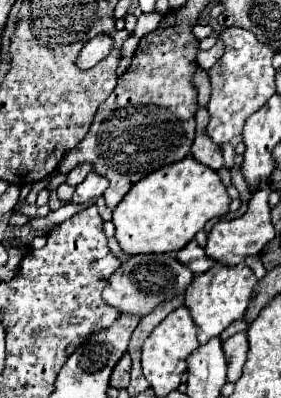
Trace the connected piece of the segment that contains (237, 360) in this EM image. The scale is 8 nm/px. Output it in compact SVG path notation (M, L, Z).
M236 333L232 335L228 341L224 341L224 353L226 353L226 361L228 361L228 375L226 381L238 381L242 367L248 359L248 339L246 333Z

